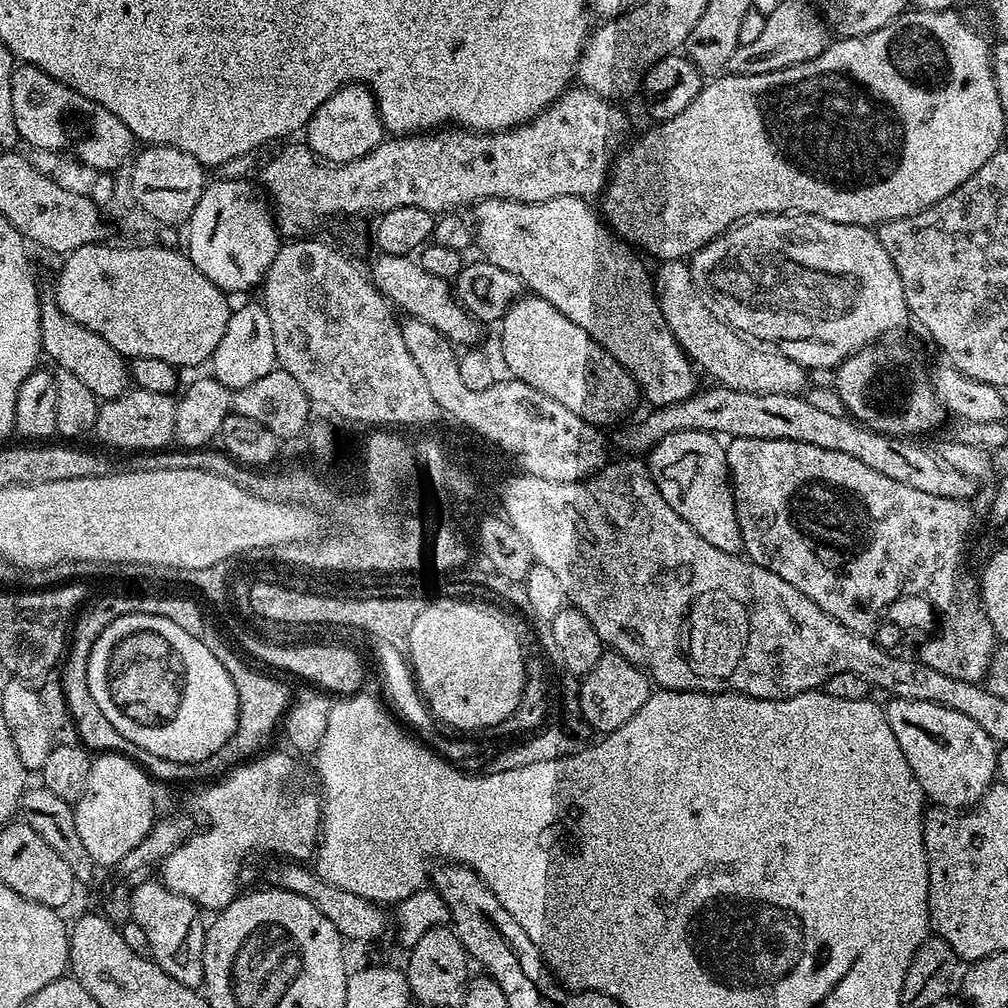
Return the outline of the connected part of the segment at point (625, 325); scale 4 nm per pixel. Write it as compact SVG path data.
M579 196L550 198L550 202L534 202L533 204L510 202L509 200L481 200L474 208L474 212L476 212L476 220L474 219L475 247L477 249L480 247L479 255L483 259L490 261L501 270L510 270L510 274L514 274L514 278L518 278L521 285L531 295L542 297L546 302L550 302L550 306L554 306L554 310L566 314L566 318L570 318L570 322L582 326L582 330L586 330L586 334L590 334L590 338L594 338L594 342L598 342L598 346L605 348L631 374L632 381L636 383L639 395L643 399L645 396L650 402L649 405L659 406L662 404L682 402L698 391L698 384L696 384L696 376L698 377L697 369L694 367L692 361L688 359L688 355L676 343L670 326L666 326L666 318L662 318L660 303L656 301L656 289L654 287L653 277L650 275L650 272L644 269L643 262L639 260L641 257L629 245L621 242L616 233L604 223L599 211L593 205L591 208L588 204L591 203L587 199Z

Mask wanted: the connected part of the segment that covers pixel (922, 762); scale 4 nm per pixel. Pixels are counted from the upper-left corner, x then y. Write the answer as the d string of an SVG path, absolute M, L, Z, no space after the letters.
M892 698L884 708L906 754L906 762L918 782L920 791L933 805L949 810L967 810L977 804L996 780L996 754L998 745L974 718L958 714L934 702L916 702L910 698Z

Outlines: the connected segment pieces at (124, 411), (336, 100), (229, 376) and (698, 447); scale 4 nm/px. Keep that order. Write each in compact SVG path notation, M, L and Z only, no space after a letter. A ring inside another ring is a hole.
M133 387L116 400L105 400L100 404L94 436L112 448L121 448L124 452L152 452L155 448L164 448L174 440L174 414L176 400L166 394L153 394L150 390Z
M358 83L344 85L318 106L318 110L314 110L308 119L306 135L306 143L312 153L330 164L354 162L354 158L370 154L370 150L374 150L374 146L386 138L384 123L372 91Z
M256 304L256 306L237 307L228 319L226 334L215 347L211 358L213 379L222 382L224 386L235 392L272 372L276 365L274 334L271 333L270 318L267 317L264 306Z
M679 432L662 438L653 446L652 451L647 453L646 463L648 473L652 475L652 481L658 486L662 498L710 546L718 546L718 550L739 553L743 549L742 534L739 532L739 524L735 514L735 498L732 496L732 486L729 481L727 466L727 454L725 445L711 432Z

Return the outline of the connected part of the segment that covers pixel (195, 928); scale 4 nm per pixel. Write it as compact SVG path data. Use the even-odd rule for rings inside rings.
M155 879L132 888L132 918L142 926L146 939L150 941L150 956L156 965L174 982L182 982L182 986L199 989L204 982L202 974L202 950L204 949L204 933L206 920L203 920L202 909L190 898L170 890Z

